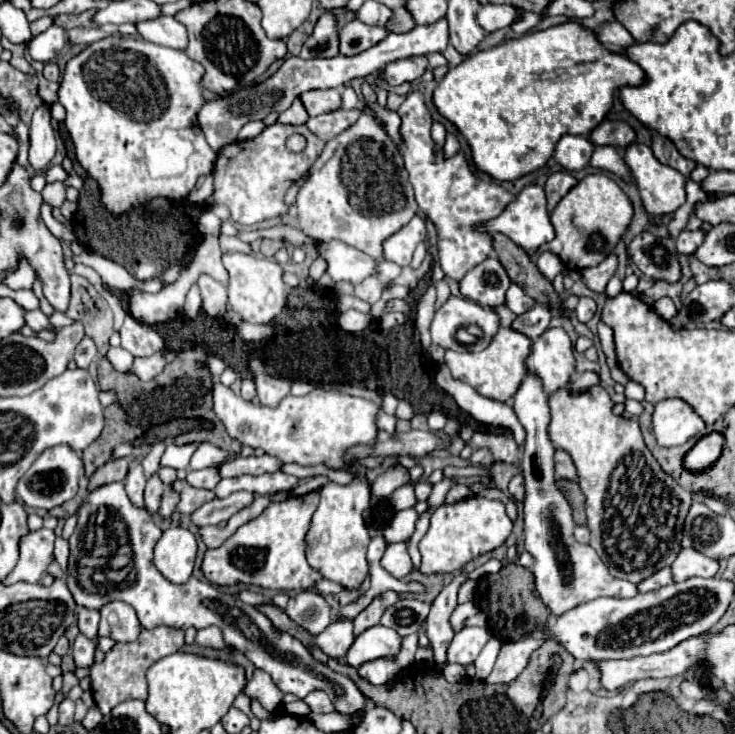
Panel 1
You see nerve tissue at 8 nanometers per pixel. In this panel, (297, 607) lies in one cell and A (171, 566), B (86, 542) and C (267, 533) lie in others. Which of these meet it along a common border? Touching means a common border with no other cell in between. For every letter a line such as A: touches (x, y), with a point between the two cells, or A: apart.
A: apart
B: touches (288, 601)
C: touches (302, 590)

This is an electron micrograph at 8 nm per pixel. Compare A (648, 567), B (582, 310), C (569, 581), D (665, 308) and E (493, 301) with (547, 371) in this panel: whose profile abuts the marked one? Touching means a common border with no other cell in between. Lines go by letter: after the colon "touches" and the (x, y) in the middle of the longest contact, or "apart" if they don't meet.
A: touches (558, 389)
B: apart
C: touches (541, 381)
D: apart
E: apart

